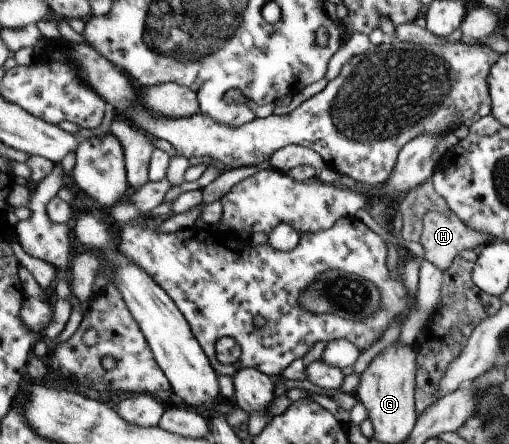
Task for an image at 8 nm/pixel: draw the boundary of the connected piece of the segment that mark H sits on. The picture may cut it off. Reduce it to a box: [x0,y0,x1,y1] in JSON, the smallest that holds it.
[417,208,492,271]

